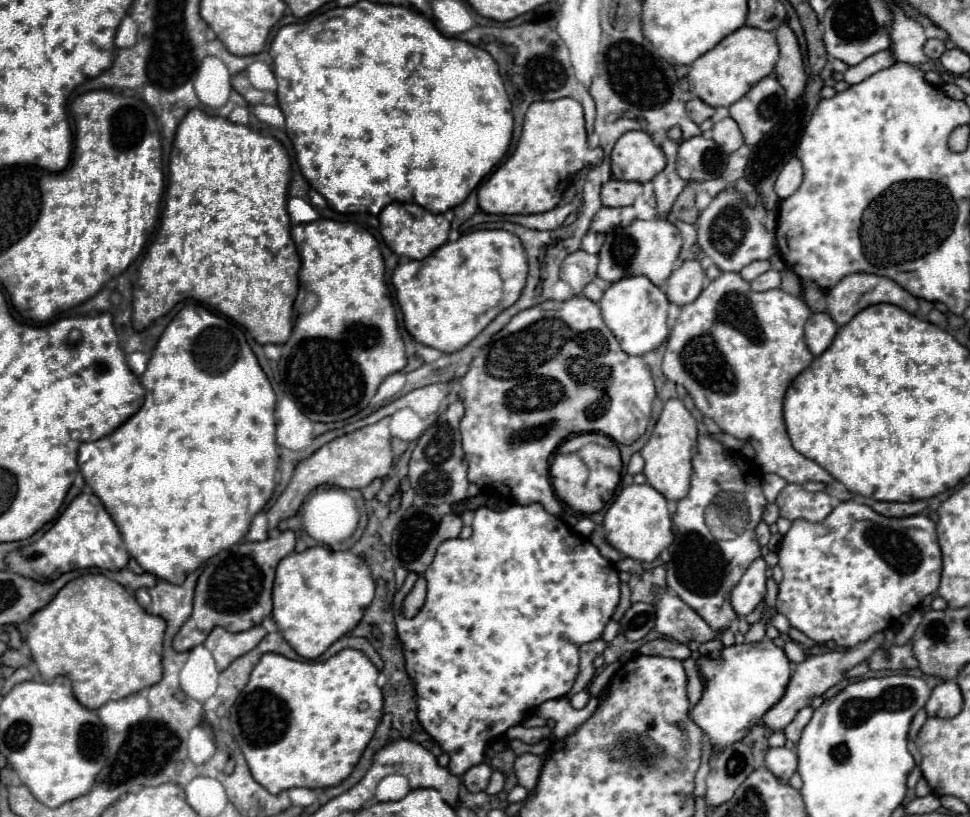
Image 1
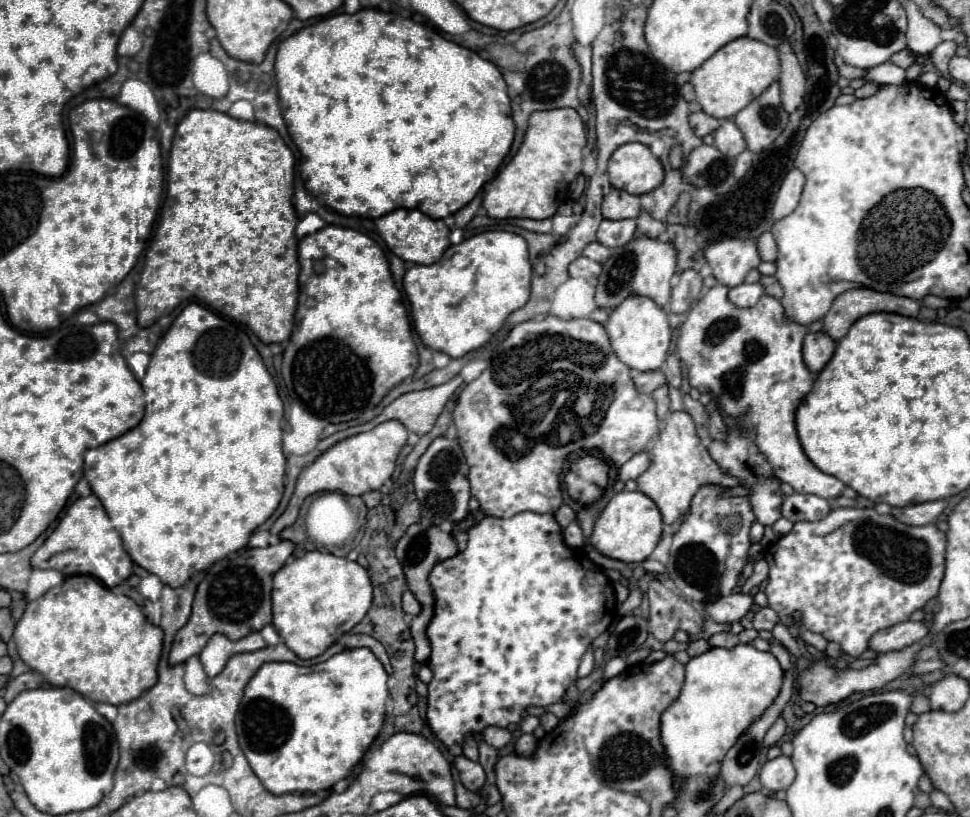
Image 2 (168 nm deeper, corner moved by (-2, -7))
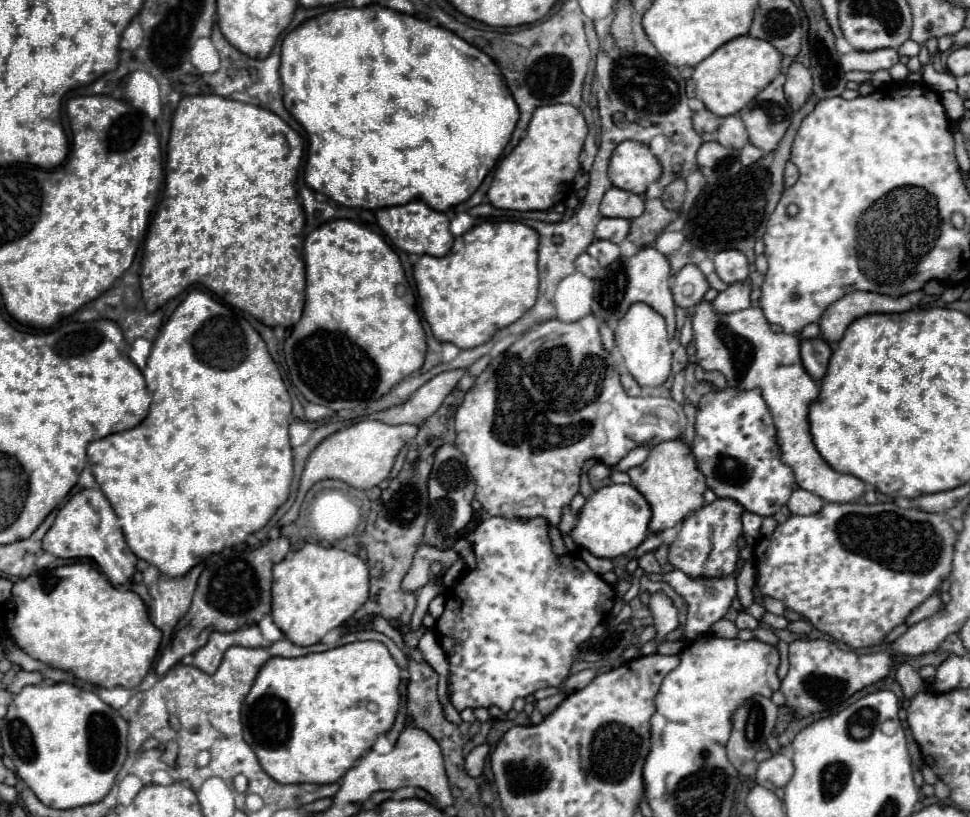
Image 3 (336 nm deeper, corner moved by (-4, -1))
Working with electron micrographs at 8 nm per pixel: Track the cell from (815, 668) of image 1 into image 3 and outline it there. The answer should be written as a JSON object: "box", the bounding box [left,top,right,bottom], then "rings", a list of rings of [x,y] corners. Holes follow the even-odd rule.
{"box":[906,595,940,625],"rings":[[[932,595],[932,597],[928,597],[922,605],[918,605],[912,613],[910,613],[910,617],[906,619],[906,625],[914,625],[914,623],[918,623],[918,621],[922,621],[922,619],[926,619],[926,617],[932,617],[938,609],[940,609],[940,597],[938,595]]]}

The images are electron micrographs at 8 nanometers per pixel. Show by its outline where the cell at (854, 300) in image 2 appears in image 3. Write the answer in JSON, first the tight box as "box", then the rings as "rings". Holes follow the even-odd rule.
{"box":[820,291,922,345],"rings":[[[852,291],[838,299],[834,305],[826,309],[826,313],[820,319],[820,335],[824,341],[830,345],[836,345],[846,327],[868,313],[902,313],[910,311],[916,307],[922,299],[922,291],[914,291],[902,297],[890,297],[890,295],[880,295],[880,293],[870,293],[870,291]]]}

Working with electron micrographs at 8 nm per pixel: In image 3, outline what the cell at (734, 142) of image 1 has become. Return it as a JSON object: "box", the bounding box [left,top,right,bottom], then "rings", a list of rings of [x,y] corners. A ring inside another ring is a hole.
{"box":[718,115,748,149],"rings":[[[738,115],[724,117],[722,125],[718,127],[718,143],[730,149],[742,149],[748,143],[746,127],[742,125],[742,119]]]}

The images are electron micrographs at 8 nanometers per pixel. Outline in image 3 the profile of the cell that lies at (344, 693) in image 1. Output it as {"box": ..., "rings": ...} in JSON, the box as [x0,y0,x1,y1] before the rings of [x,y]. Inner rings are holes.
{"box":[242,641,400,783],"rings":[[[356,641],[324,653],[296,659],[272,657],[258,671],[254,687],[242,705],[244,741],[254,749],[262,769],[278,783],[336,783],[366,751],[378,735],[390,731],[400,703],[400,669],[386,645]]]}

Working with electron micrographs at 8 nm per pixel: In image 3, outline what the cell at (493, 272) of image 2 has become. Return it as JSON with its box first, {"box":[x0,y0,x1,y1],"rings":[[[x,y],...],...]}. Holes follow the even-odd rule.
{"box":[414,223,538,349],"rings":[[[482,223],[468,233],[456,237],[452,249],[444,257],[422,255],[414,265],[414,281],[418,287],[422,317],[428,321],[434,339],[452,343],[460,349],[478,347],[492,335],[520,319],[538,295],[538,233],[524,223]]]}

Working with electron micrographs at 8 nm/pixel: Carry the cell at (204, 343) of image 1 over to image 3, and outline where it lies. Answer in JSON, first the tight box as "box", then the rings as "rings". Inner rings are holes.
{"box":[88,289,294,577],"rings":[[[192,289],[164,323],[148,357],[144,379],[152,393],[148,417],[134,429],[92,441],[88,461],[96,483],[120,519],[132,553],[168,577],[182,577],[210,555],[244,543],[288,499],[294,475],[288,441],[292,403],[256,329],[240,311],[218,303],[202,289]]]}

